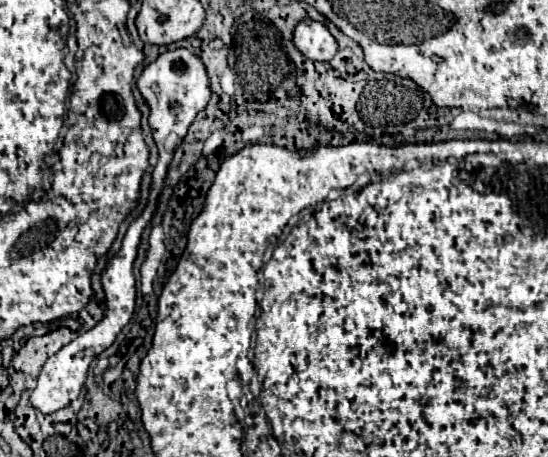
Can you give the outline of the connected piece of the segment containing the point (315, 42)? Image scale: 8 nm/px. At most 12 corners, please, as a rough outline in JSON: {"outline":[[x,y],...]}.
{"outline":[[318,20],[294,30],[296,48],[310,60],[332,60],[338,42]]}

